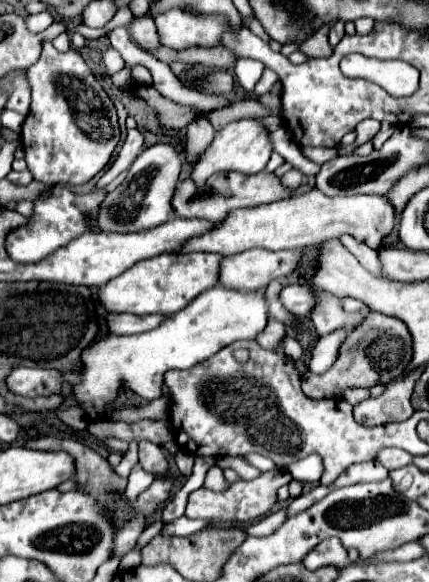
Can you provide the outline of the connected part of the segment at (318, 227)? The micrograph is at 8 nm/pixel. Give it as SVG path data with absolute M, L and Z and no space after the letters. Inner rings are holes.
M312 189L304 197L290 197L288 201L274 201L268 205L252 209L236 209L224 219L216 231L192 237L180 249L186 251L208 251L220 255L236 255L244 249L262 247L262 249L304 249L316 247L330 239L340 239L342 235L352 235L358 241L364 241L372 249L380 249L382 241L396 227L398 213L384 195L350 195L350 197L328 197L320 189Z

